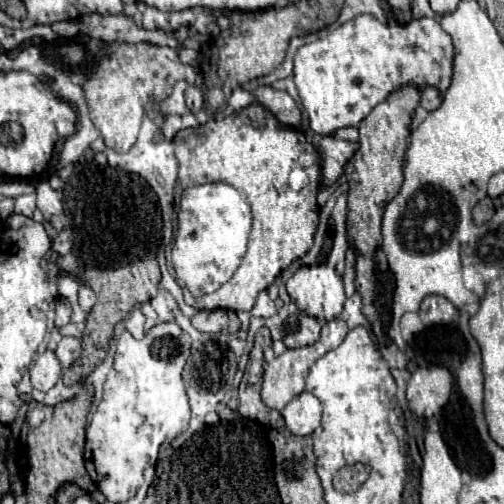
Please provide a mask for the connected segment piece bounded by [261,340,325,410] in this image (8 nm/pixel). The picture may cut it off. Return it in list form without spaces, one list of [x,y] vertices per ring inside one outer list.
[[[319,340],[313,346],[285,350],[281,356],[265,364],[263,374],[263,402],[273,410],[283,410],[287,402],[301,394],[305,388],[305,376],[311,364],[325,352],[325,342]]]

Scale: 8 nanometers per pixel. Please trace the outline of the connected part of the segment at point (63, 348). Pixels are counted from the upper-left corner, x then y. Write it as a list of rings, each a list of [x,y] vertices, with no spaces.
[[[67,336],[67,338],[63,338],[63,340],[59,342],[55,354],[57,354],[61,366],[63,366],[63,368],[69,368],[69,366],[75,362],[75,358],[81,354],[81,342],[79,342],[77,338]]]

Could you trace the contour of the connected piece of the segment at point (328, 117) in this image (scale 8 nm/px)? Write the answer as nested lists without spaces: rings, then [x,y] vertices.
[[[361,14],[327,36],[317,38],[297,50],[293,60],[293,80],[299,92],[301,104],[309,114],[309,128],[319,136],[333,136],[339,128],[359,126],[361,120],[383,100],[387,100],[395,90],[403,86],[413,86],[423,90],[425,86],[437,88],[441,94],[447,92],[453,78],[453,58],[455,46],[451,36],[441,28],[435,18],[417,18],[407,24],[381,22],[373,14]]]

